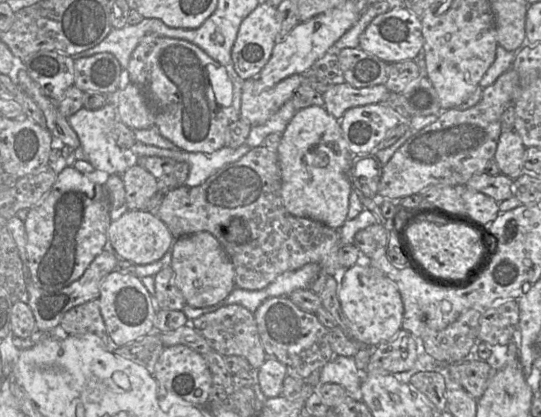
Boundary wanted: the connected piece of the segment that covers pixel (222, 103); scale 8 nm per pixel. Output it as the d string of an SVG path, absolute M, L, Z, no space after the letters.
M146 38L132 52L126 72L154 108L154 128L178 149L212 153L225 147L230 122L223 108L232 103L233 86L226 69L200 47L176 38Z

